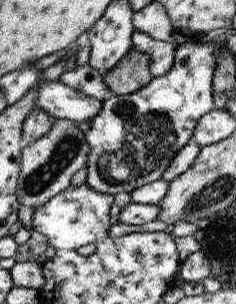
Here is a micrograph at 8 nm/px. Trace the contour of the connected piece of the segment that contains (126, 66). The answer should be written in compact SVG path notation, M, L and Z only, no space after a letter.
M139 51L130 52L117 68L104 73L105 84L116 95L129 95L145 88L152 81L150 56Z

